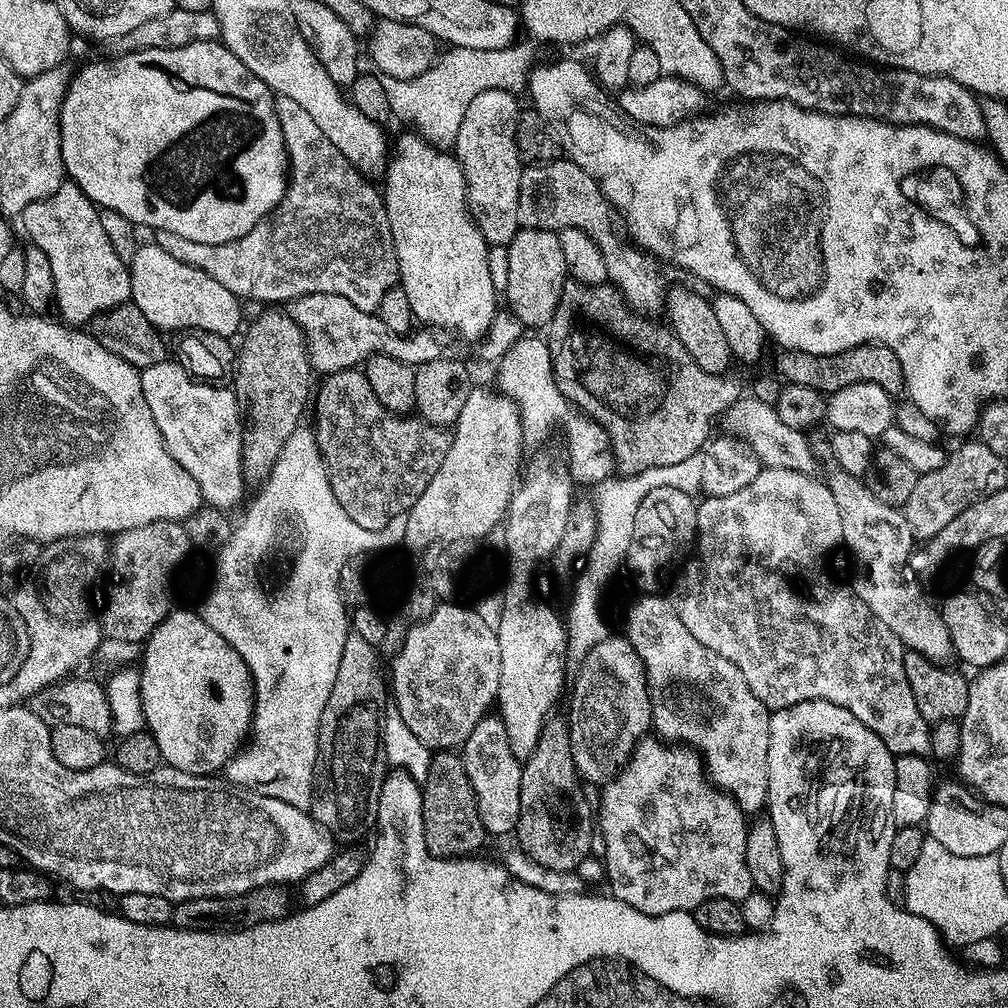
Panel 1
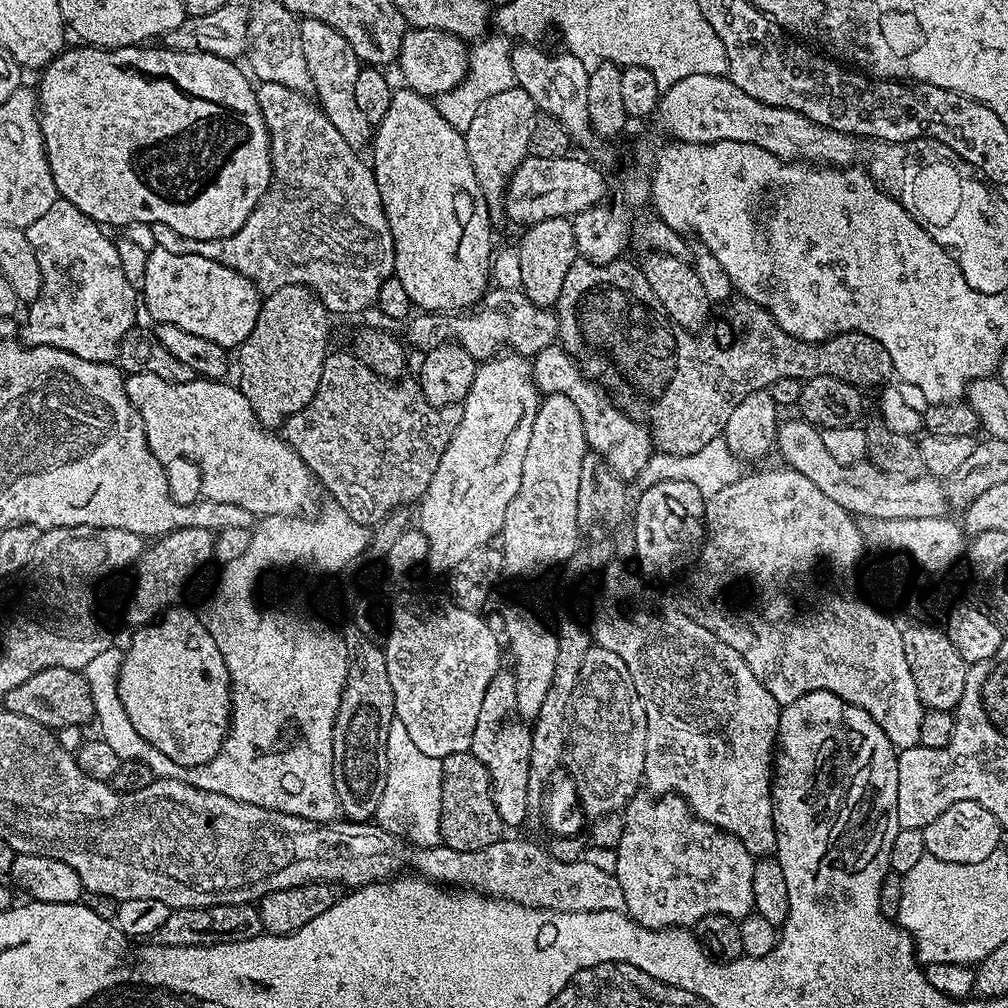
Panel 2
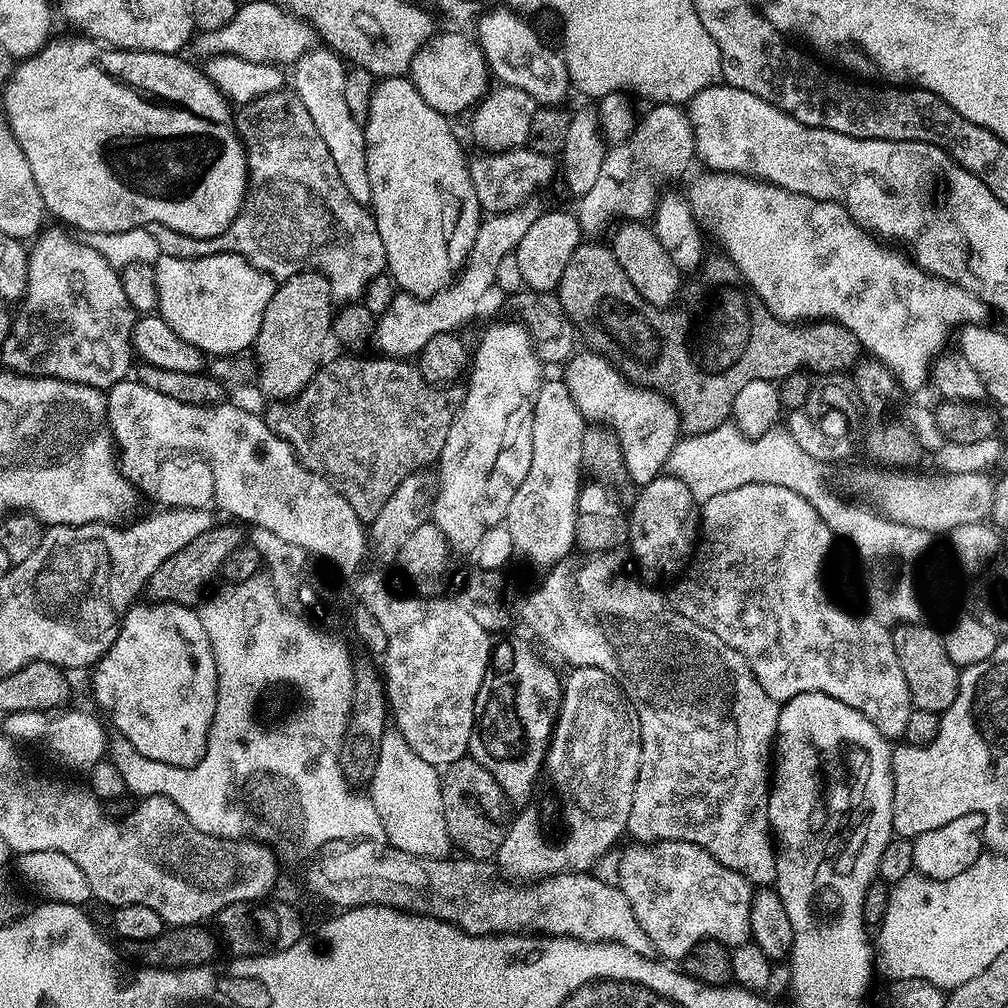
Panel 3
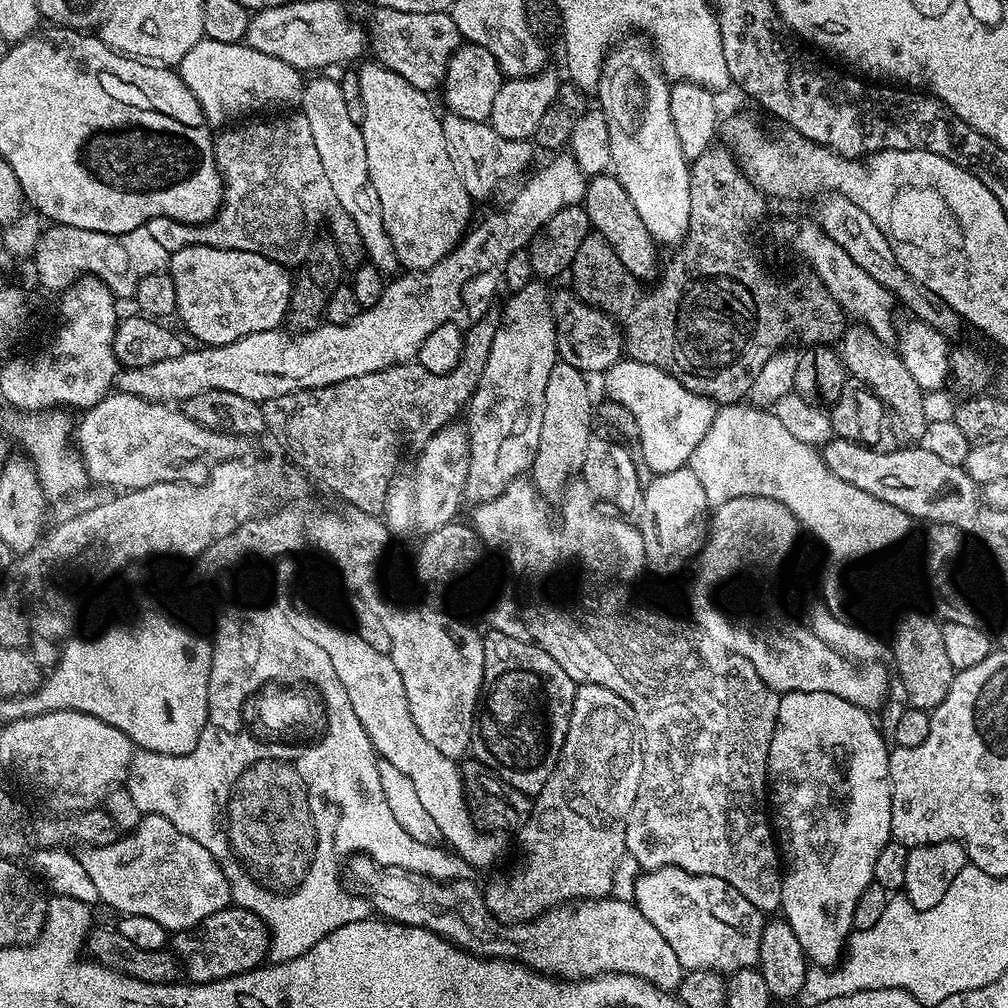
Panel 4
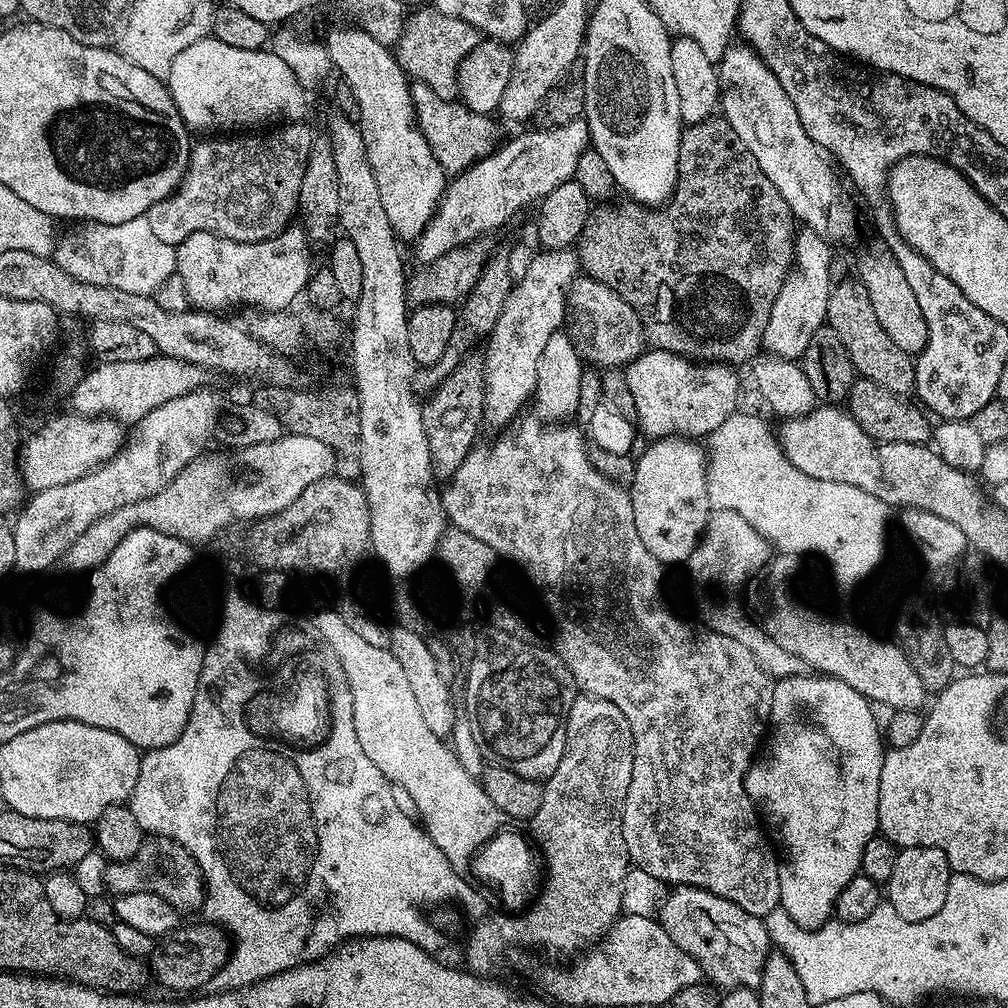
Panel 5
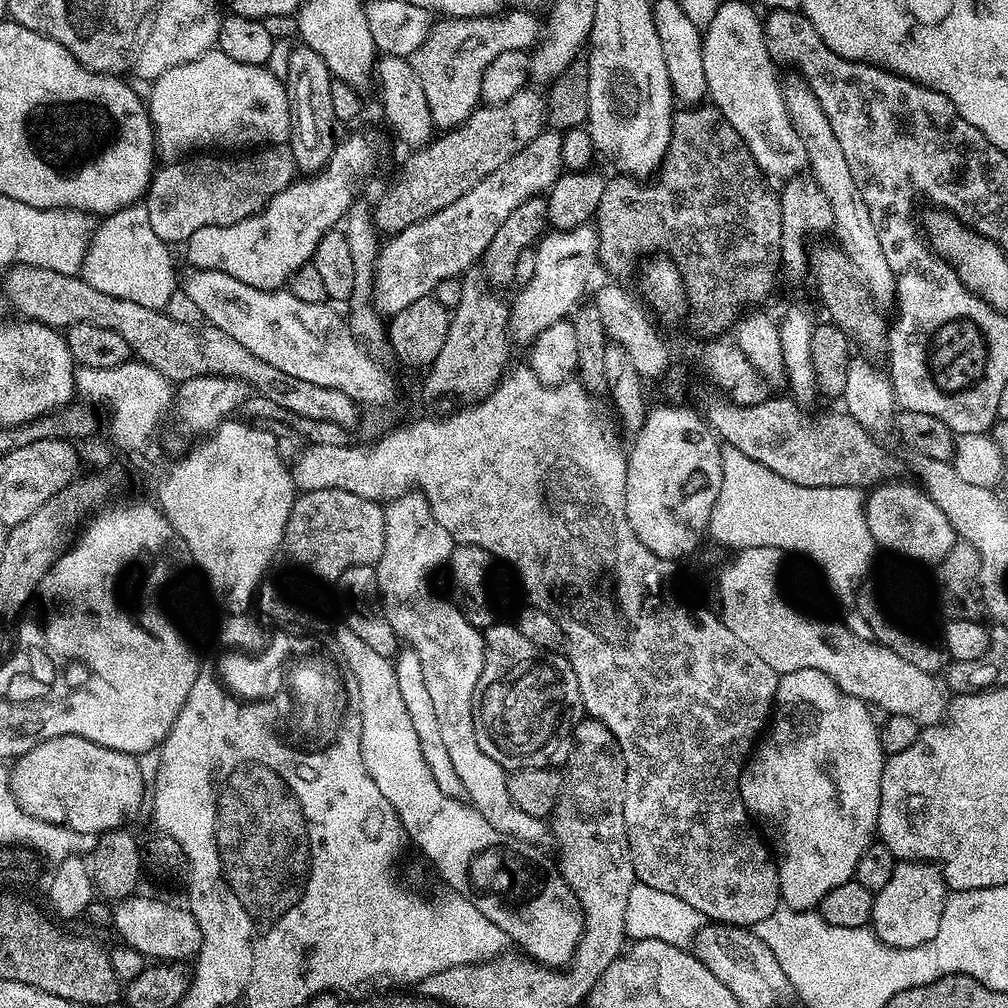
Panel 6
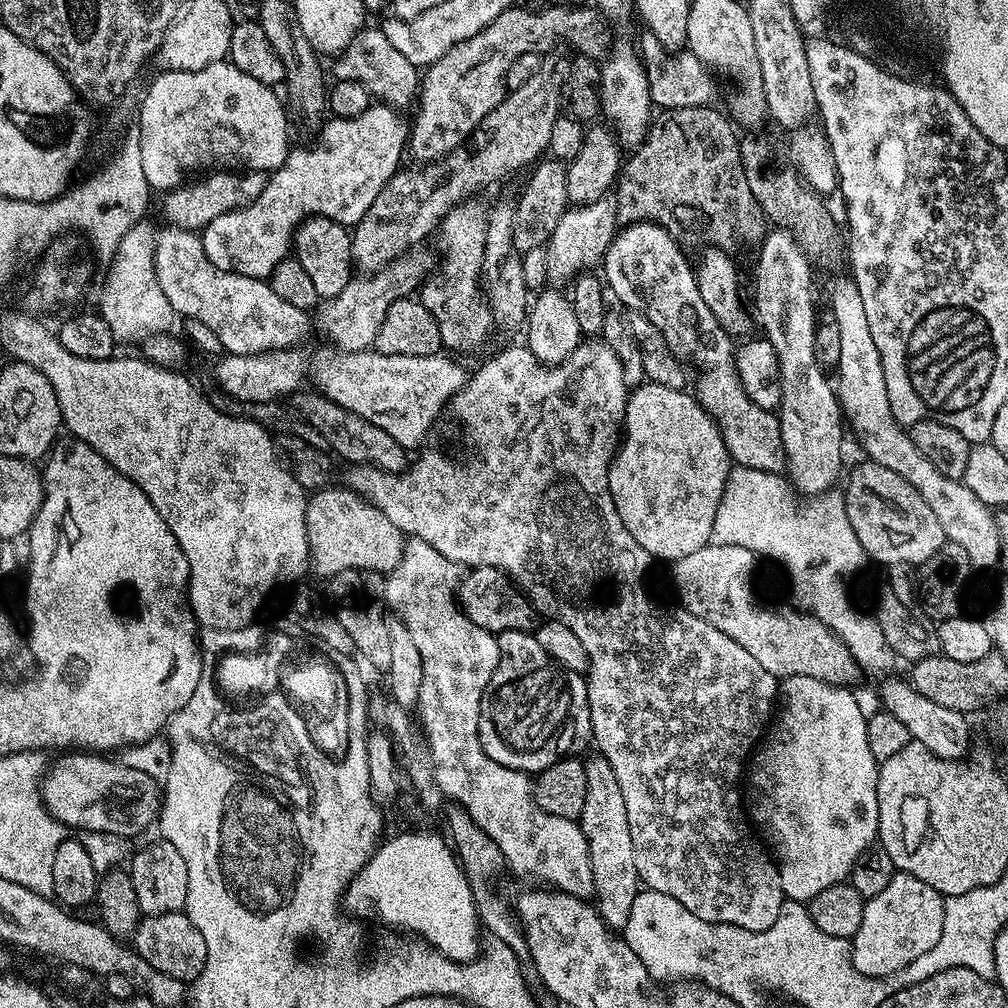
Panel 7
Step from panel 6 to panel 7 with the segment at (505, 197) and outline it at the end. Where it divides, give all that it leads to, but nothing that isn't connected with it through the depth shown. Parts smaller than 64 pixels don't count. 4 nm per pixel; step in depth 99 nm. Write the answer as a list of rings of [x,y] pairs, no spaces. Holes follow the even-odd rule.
[[[424,250],[405,252],[403,256],[399,256],[382,270],[371,273],[367,278],[353,278],[346,290],[342,290],[342,294],[319,305],[314,316],[315,327],[317,324],[333,340],[329,341],[339,351],[362,352],[371,349],[376,342],[378,326],[382,326],[382,318],[386,318],[386,310],[390,310],[396,300],[411,297],[423,284],[428,273],[433,271],[434,256],[420,251]]]

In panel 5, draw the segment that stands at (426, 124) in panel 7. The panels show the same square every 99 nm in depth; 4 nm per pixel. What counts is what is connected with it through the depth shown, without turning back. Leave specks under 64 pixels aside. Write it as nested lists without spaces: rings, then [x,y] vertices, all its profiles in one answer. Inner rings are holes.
[[[434,6],[420,8],[404,21],[400,41],[394,45],[394,55],[413,81],[430,86],[443,100],[456,100],[460,94],[458,70],[463,59],[482,41],[482,34],[462,18],[442,14]]]

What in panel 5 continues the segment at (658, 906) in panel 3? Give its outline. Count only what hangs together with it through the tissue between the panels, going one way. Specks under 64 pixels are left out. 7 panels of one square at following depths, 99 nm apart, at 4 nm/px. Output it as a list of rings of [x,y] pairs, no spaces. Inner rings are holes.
[[[676,886],[663,897],[658,908],[660,925],[690,958],[698,962],[705,977],[724,990],[759,989],[764,964],[770,955],[770,941],[763,919],[746,914],[732,900],[705,888]]]

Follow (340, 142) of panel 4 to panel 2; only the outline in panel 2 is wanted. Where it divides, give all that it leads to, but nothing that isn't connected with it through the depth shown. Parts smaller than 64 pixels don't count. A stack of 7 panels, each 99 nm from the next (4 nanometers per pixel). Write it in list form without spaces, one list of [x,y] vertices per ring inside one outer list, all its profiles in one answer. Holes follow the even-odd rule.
[[[304,18],[299,21],[298,31],[302,54],[306,58],[306,70],[310,70],[312,79],[311,91],[316,92],[315,103],[320,111],[326,114],[330,126],[338,130],[338,134],[352,149],[367,149],[374,135],[374,125],[366,122],[365,116],[358,111],[357,100],[354,99],[354,82],[360,73],[362,61],[356,57],[354,50],[350,50],[350,44],[336,30],[326,26],[326,22]]]

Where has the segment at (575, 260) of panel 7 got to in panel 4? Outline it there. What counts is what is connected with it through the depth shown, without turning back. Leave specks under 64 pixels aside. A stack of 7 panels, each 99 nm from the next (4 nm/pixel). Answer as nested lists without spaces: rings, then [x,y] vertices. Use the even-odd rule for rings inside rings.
[[[530,283],[507,297],[508,309],[503,309],[503,323],[494,334],[486,370],[482,370],[476,393],[468,402],[469,470],[463,495],[472,502],[501,496],[508,484],[531,469],[538,454],[546,382],[552,365],[558,360],[550,292],[539,283]]]

